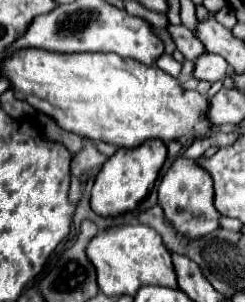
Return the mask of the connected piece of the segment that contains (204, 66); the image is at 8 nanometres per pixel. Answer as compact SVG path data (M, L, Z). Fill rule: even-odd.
M205 53L195 61L195 77L209 83L223 79L227 75L227 69L229 69L229 63L223 57L209 55L209 53Z

